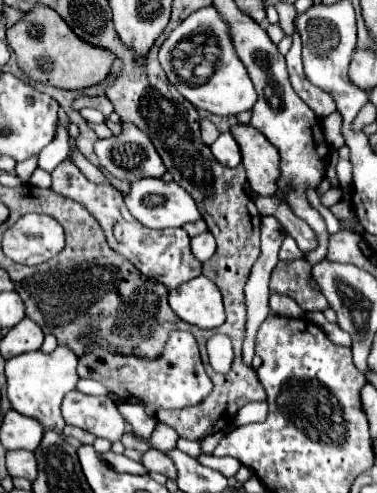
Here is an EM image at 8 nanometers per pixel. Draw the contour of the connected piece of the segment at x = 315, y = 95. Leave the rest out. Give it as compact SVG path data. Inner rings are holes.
M295 32L293 34L293 46L289 50L289 54L285 56L287 58L287 68L289 68L289 78L291 78L291 84L295 88L295 92L301 96L301 100L305 100L309 104L309 108L315 112L315 116L319 116L319 120L327 118L331 112L335 112L335 102L333 98L323 92L321 88L313 86L305 72L303 72L303 62L301 62L301 40L299 40L299 34Z

